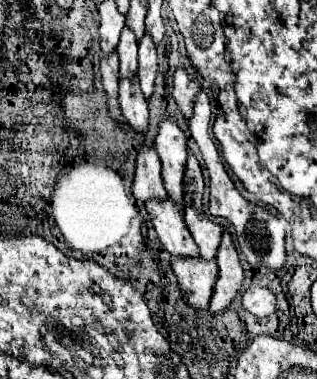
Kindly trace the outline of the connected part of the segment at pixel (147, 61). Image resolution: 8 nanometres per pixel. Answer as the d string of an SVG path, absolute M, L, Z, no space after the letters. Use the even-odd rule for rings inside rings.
M148 34L140 40L140 50L138 50L138 78L140 78L140 88L142 94L150 100L154 92L154 78L156 78L158 62L156 62L156 46L150 40Z

